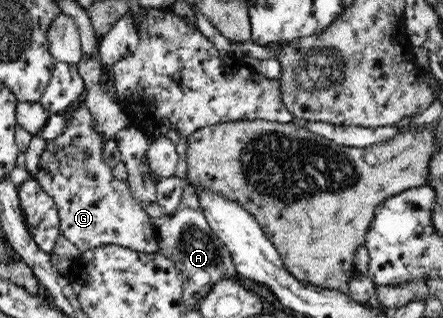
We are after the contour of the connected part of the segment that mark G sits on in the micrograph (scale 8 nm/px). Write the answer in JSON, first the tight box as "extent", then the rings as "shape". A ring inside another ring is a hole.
{"extent":[33,99,158,253],"shape":[[[83,99],[70,109],[69,116],[71,121],[67,122],[65,133],[61,134],[59,139],[48,142],[41,154],[37,171],[33,173],[33,178],[54,200],[58,208],[60,230],[63,236],[75,244],[80,253],[103,244],[123,246],[137,252],[157,253],[158,239],[151,226],[151,218],[133,198],[127,181],[115,179],[111,174],[111,166],[104,163],[102,146],[107,141],[95,133],[92,116]]]}

